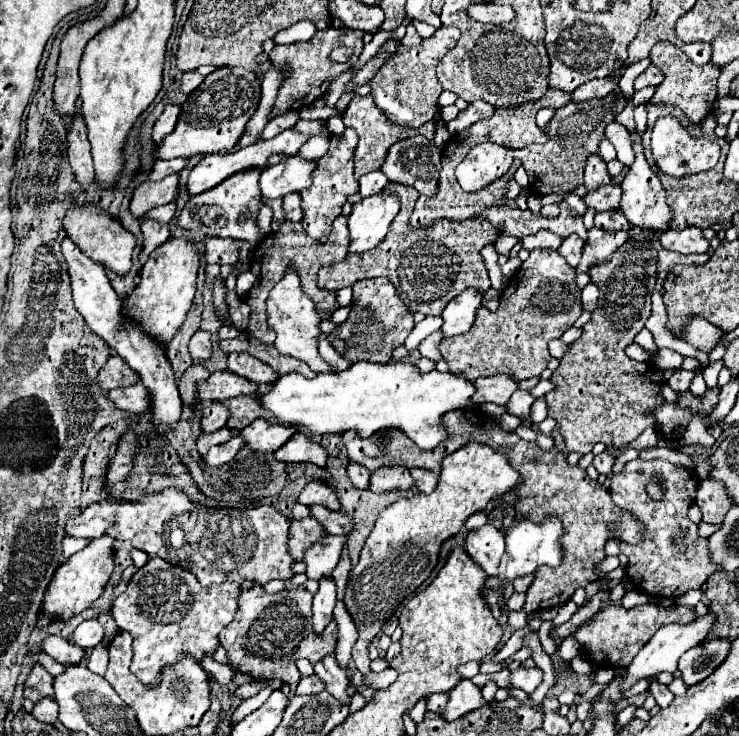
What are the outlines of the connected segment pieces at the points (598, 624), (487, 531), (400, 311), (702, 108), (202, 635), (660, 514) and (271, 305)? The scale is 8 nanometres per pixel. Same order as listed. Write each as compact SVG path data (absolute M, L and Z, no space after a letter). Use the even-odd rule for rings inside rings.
M617 604L611 606L603 606L591 620L587 620L575 634L571 634L583 652L583 658L591 660L597 668L623 668L627 666L633 658L635 652L639 652L639 648L643 644L647 644L647 640L651 640L651 636L665 624L689 624L695 618L695 612L691 606L673 606L673 608L665 608L665 606L657 606L657 604L643 604L643 606L635 606L635 608L623 608Z
M485 524L467 532L465 550L489 576L497 576L497 566L505 552L505 538L495 526Z
M371 278L353 284L353 302L349 318L343 324L339 324L337 330L327 336L327 340L331 344L337 338L343 340L345 342L343 358L349 362L367 360L377 364L389 364L393 350L405 344L411 330L413 330L413 314L407 310L397 290L391 286L391 282L387 278Z
M657 42L651 48L651 62L665 72L663 82L657 86L651 104L655 106L671 106L671 108L681 108L683 114L693 124L699 124L713 108L713 102L717 98L717 78L719 78L719 68L715 64L705 64L705 66L695 66L691 60L671 42Z
M151 558L133 574L125 592L111 606L115 624L127 630L135 642L139 640L139 650L133 650L131 672L143 684L155 684L161 668L173 664L183 652L195 660L201 660L205 652L213 654L219 646L219 632L235 616L237 596L239 584L203 588L189 570Z
M631 460L625 464L625 468L615 474L611 478L611 498L613 502L619 506L619 508L629 508L643 524L645 524L645 540L637 546L631 546L631 544L625 544L621 542L621 552L629 558L629 564L627 564L627 578L631 580L633 584L633 590L637 592L643 592L647 596L653 596L653 598L679 598L681 594L685 594L687 590L699 590L701 584L717 570L715 564L709 562L709 556L707 556L707 540L705 538L699 538L697 534L697 524L693 524L689 518L687 518L687 508L693 504L695 500L695 488L697 488L697 474L691 472L691 470L685 470L685 468L677 468L665 460ZM653 476L661 476L661 488L663 488L663 498L661 500L653 500L649 494L647 494L647 482L653 478Z
M289 266L285 276L275 284L275 288L269 292L267 298L267 322L269 328L273 328L277 332L277 340L275 340L275 348L279 350L279 354L283 356L291 356L297 360L303 360L309 364L309 368L313 368L315 372L327 372L333 370L317 352L317 336L321 334L321 330L317 328L321 318L315 310L315 304L311 302L311 298L307 294L301 292L299 286L299 276L295 274L295 268Z

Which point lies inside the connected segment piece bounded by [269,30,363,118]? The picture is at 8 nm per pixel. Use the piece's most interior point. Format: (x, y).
(311, 70)

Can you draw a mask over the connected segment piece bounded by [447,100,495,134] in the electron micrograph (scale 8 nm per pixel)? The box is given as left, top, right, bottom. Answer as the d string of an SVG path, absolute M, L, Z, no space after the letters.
M471 102L463 112L459 112L459 116L451 122L447 122L447 130L451 134L455 132L463 132L465 128L469 128L473 122L479 122L479 120L485 120L485 118L491 118L495 114L495 108L487 102Z

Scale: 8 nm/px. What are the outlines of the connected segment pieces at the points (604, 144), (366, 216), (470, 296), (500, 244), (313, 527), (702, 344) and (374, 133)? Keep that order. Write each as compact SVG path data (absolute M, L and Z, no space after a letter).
M604 136L599 144L599 154L605 160L606 163L617 158L616 150L608 140L606 136Z
M375 194L371 198L363 198L361 202L353 204L353 210L347 218L347 228L349 228L349 254L363 254L373 250L379 242L383 242L391 220L397 216L399 212L399 200L393 194Z
M467 288L467 292L461 292L455 300L451 300L441 312L443 338L469 332L469 328L475 322L475 312L479 306L481 306L481 294L471 288Z
M501 234L501 236L497 238L497 242L495 242L495 250L497 250L499 254L509 254L509 250L511 250L517 242L519 242L519 240L517 240L515 236L503 236L503 234Z
M303 518L303 520L289 520L289 554L293 556L293 560L303 560L303 548L307 548L307 544L319 540L319 536L325 536L323 528L317 524L315 518Z
M691 316L691 320L687 322L687 326L681 332L681 338L685 342L689 342L691 346L695 346L701 352L709 352L717 346L717 340L721 338L721 330L715 328L711 322L703 322L701 316Z
M371 95L367 96L355 96L347 110L341 114L345 126L351 126L357 130L359 134L359 144L355 148L355 178L359 180L363 174L371 172L371 170L377 170L383 160L385 160L385 154L387 154L387 148L395 142L395 140L401 140L401 138L409 138L409 136L415 136L415 134L423 134L425 138L431 140L431 134L433 134L433 126L431 122L425 122L423 126L419 128L407 128L407 126L399 126L399 124L393 124L373 102L373 97Z

